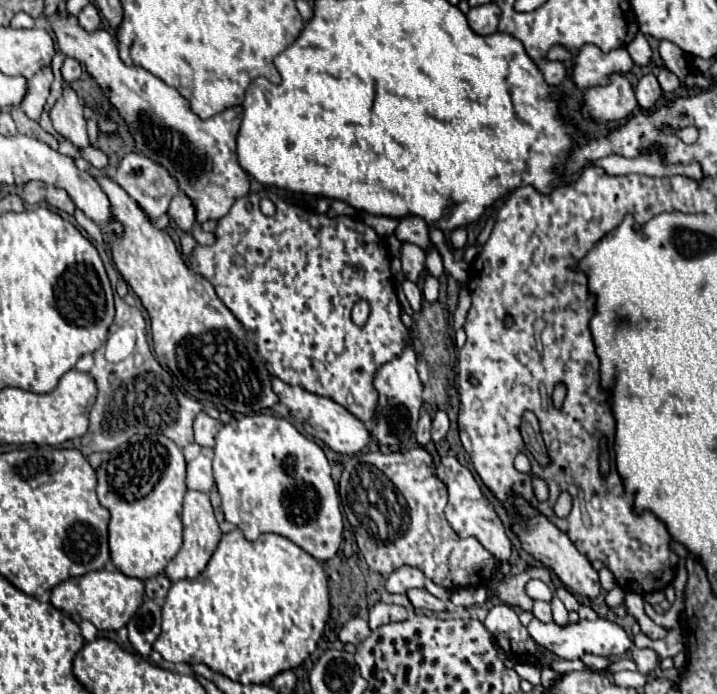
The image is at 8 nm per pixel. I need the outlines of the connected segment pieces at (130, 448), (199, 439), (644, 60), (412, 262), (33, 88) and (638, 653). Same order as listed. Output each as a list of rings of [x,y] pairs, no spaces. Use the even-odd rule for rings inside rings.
[[[161,434],[133,436],[127,444],[105,454],[97,470],[97,496],[99,502],[111,512],[109,520],[109,552],[111,564],[125,576],[149,580],[165,570],[169,560],[181,548],[181,504],[185,496],[185,458],[177,444]]]
[[[201,412],[193,424],[193,430],[195,430],[195,442],[199,446],[205,446],[205,448],[213,448],[215,446],[215,436],[219,432],[221,424],[213,418],[209,418],[205,412]]]
[[[639,32],[633,40],[633,44],[627,46],[629,54],[633,56],[633,60],[639,64],[639,66],[649,66],[651,64],[651,52],[647,50],[647,40],[645,36]]]
[[[403,244],[401,264],[407,280],[417,282],[425,272],[425,252],[421,252],[421,248],[417,248],[415,244]]]
[[[41,68],[41,72],[37,72],[33,78],[27,80],[27,94],[23,96],[19,108],[35,122],[39,122],[43,106],[49,98],[51,82],[53,82],[51,68]]]
[[[635,648],[635,650],[631,652],[631,656],[633,656],[635,664],[637,664],[637,670],[643,672],[643,674],[651,674],[651,672],[655,672],[657,666],[659,666],[659,656],[657,656],[657,652],[651,650],[651,648]]]

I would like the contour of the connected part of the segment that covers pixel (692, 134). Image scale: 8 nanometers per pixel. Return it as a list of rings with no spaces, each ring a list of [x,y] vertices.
[[[663,126],[663,130],[669,133],[677,134],[677,136],[679,136],[686,144],[692,144],[695,142],[699,135],[698,130],[693,126],[681,130],[673,130],[673,128],[669,128],[669,126]]]

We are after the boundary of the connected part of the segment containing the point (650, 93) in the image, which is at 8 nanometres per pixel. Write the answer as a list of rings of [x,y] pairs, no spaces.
[[[647,74],[639,80],[635,94],[637,94],[637,102],[639,102],[643,112],[655,110],[663,98],[663,90],[661,90],[661,86],[653,74]]]

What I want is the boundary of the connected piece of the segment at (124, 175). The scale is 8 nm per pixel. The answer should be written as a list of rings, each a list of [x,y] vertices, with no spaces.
[[[135,152],[121,160],[115,180],[153,222],[167,212],[175,194],[179,194],[179,184],[167,168]]]

